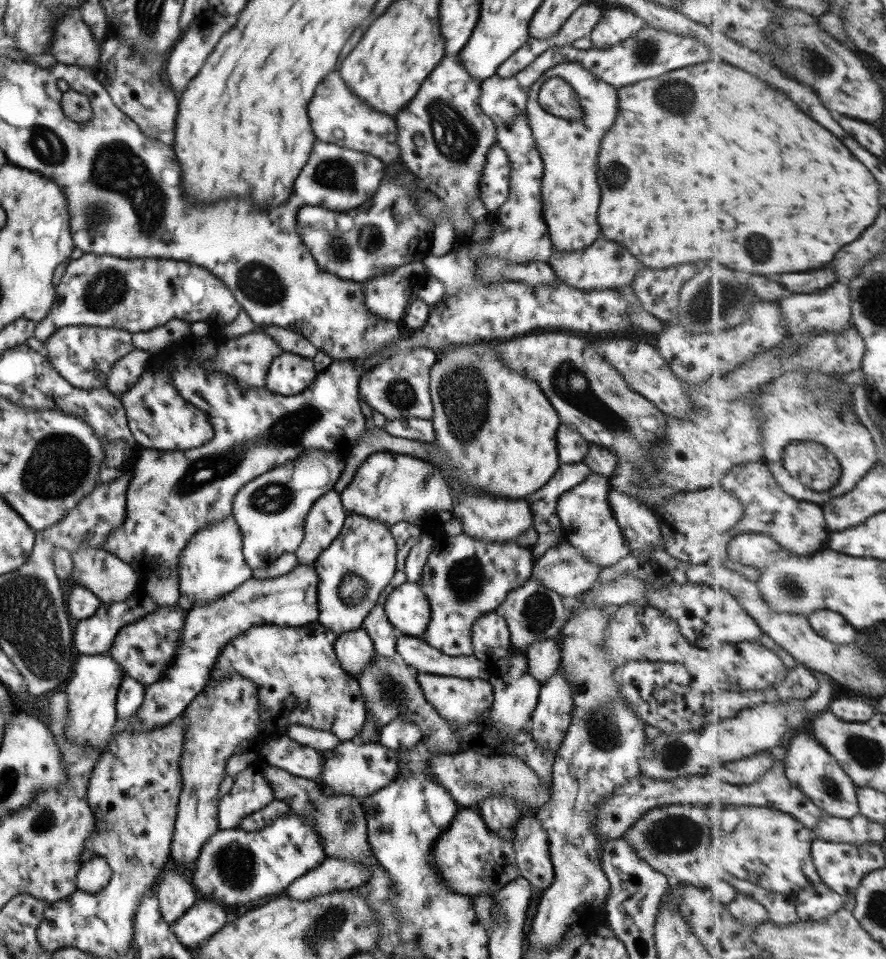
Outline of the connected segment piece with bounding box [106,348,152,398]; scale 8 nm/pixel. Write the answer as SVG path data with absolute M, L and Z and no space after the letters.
M135 348L132 352L120 357L108 373L106 387L114 396L122 398L122 394L140 380L142 373L152 363L151 356L151 352Z

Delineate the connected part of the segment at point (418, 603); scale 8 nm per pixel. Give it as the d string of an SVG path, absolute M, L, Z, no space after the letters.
M406 581L394 589L386 599L385 612L402 635L421 638L430 623L430 603L418 582Z

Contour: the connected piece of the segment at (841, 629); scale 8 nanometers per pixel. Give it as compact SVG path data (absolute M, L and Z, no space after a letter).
M820 609L809 617L819 634L836 644L844 646L854 644L858 634L862 632L846 618L846 615L840 614L840 611Z

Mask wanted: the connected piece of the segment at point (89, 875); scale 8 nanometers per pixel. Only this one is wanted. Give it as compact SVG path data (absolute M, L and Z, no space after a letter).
M94 856L81 862L76 888L83 894L94 894L102 890L111 879L113 870L102 856Z

